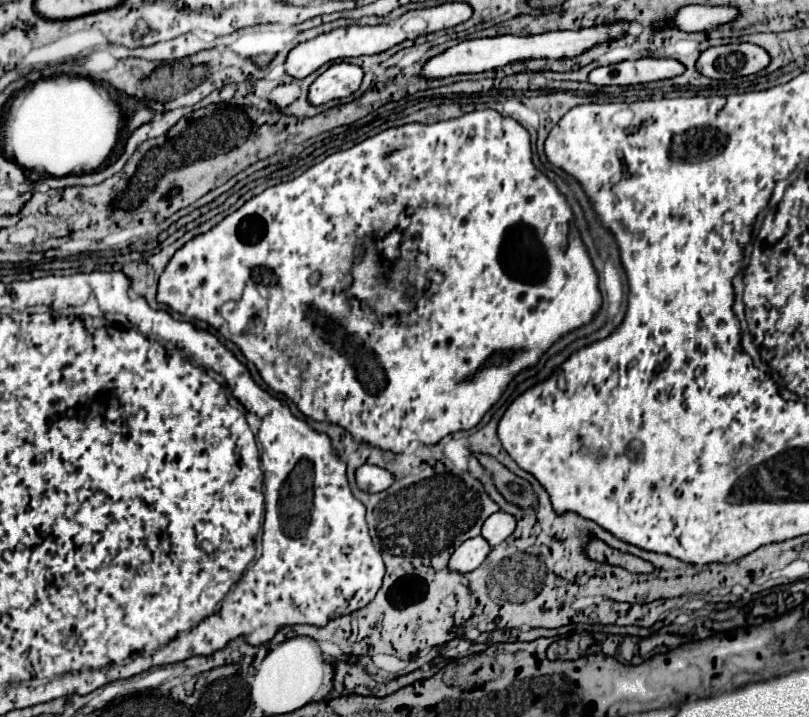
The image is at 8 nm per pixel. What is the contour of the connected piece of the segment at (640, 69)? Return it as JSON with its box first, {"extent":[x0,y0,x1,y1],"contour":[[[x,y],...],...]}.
{"extent":[588,58,686,86],"contour":[[[640,58],[640,60],[626,60],[618,62],[616,66],[602,66],[590,72],[588,82],[596,86],[628,86],[628,84],[642,84],[652,80],[676,78],[686,70],[682,62],[676,60],[656,60],[656,58]]]}

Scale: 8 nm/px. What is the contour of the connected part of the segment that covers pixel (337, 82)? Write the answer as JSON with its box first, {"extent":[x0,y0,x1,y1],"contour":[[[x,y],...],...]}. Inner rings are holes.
{"extent":[308,62,364,106],"contour":[[[348,62],[332,64],[324,74],[320,74],[312,82],[308,92],[308,102],[314,106],[320,106],[330,100],[346,98],[360,88],[362,76],[364,72],[360,66],[354,66]]]}

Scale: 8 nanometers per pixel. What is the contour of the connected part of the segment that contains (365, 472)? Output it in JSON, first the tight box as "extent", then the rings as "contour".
{"extent":[356,464,394,492],"contour":[[[364,464],[356,470],[356,482],[364,492],[382,492],[392,486],[394,474],[372,464]]]}

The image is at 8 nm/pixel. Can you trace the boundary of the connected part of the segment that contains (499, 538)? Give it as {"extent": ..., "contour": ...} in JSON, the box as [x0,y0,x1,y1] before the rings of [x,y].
{"extent":[482,512,516,546],"contour":[[[496,512],[492,514],[484,526],[482,526],[482,538],[490,544],[490,546],[498,546],[500,542],[504,542],[516,528],[516,520],[506,514],[506,512]]]}

